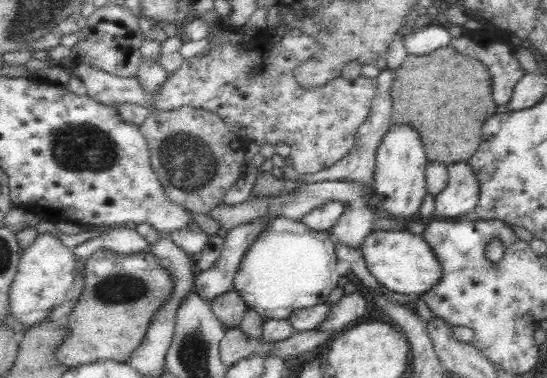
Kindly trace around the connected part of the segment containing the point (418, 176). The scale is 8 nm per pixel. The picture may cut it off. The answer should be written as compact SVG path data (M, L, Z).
M391 123L384 136L378 143L376 149L376 166L373 174L372 190L374 194L380 198L382 202L382 208L388 212L390 218L404 218L408 220L410 218L416 218L414 213L419 209L422 202L422 197L427 191L426 188L426 165L428 157L424 150L422 140L420 140L420 134L416 132L416 128L408 126L408 123Z

